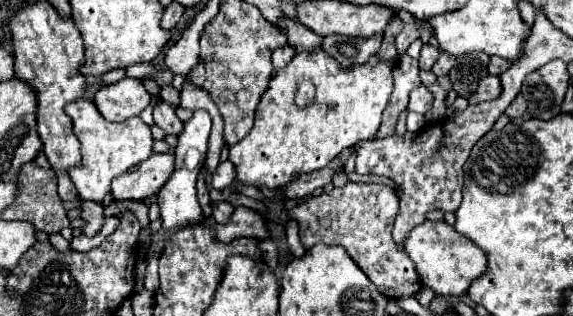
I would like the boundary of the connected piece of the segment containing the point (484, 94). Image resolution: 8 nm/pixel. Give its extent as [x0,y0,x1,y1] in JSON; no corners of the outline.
[468,75,502,103]

